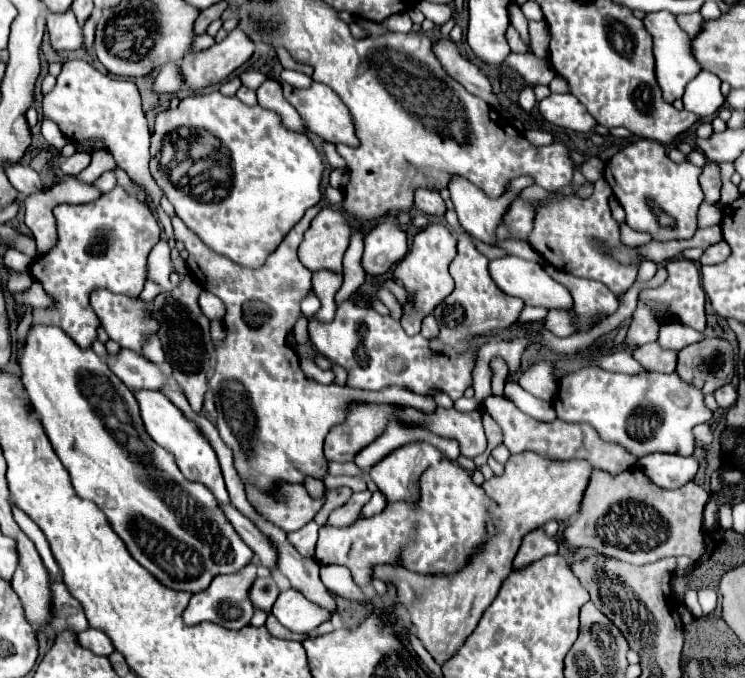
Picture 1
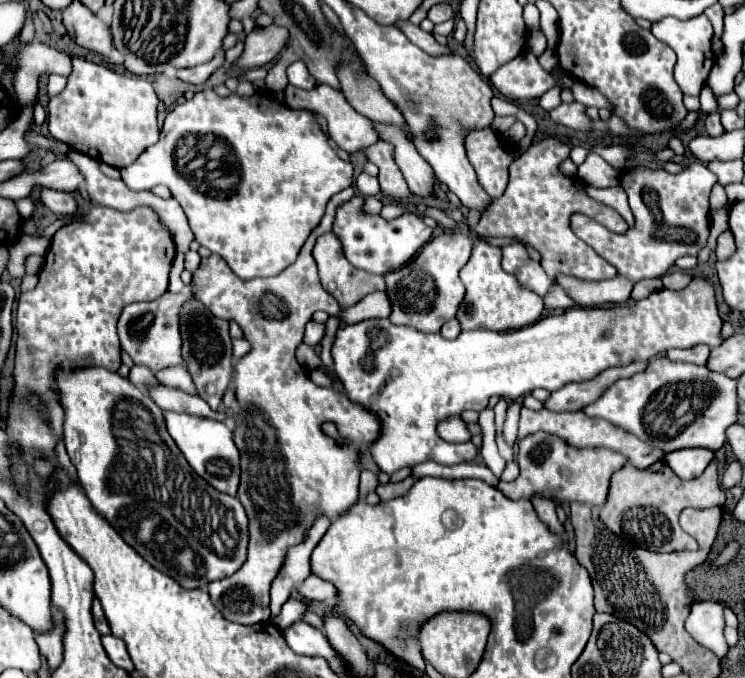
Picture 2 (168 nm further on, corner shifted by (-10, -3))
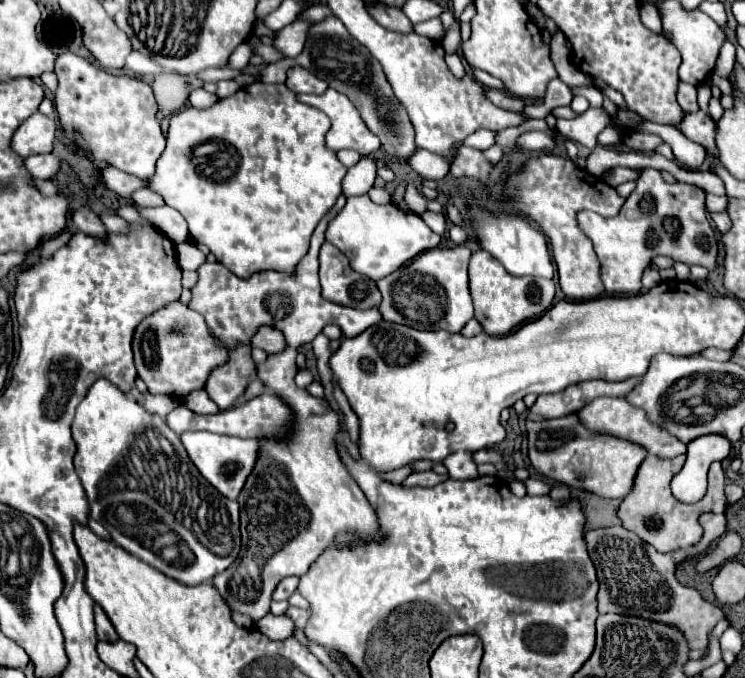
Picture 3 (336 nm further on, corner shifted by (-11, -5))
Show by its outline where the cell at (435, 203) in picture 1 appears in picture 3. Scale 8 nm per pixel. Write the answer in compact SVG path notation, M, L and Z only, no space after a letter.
M329 15L319 23L311 23L303 51L295 59L287 57L287 59L269 63L261 71L261 81L263 83L285 83L285 73L293 65L307 67L319 79L327 81L329 87L347 95L351 99L351 103L355 105L355 109L359 111L365 125L369 127L369 131L381 139L381 147L385 149L387 155L407 161L417 151L413 125L411 125L407 113L403 111L401 103L395 99L379 61L373 59L371 53L357 39L353 39L347 33L345 25L335 15Z

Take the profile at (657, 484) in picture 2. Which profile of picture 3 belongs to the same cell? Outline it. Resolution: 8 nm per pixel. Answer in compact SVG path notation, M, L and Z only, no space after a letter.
M647 455L635 475L631 493L621 501L619 511L617 511L617 515L623 521L623 527L627 531L633 531L645 543L657 547L657 551L661 551L661 553L671 553L677 549L697 545L703 535L703 529L697 523L697 517L705 511L725 511L725 507L729 505L727 497L725 497L725 471L723 471L721 463L711 465L709 487L707 487L707 493L703 499L699 499L697 503L689 503L689 505L677 501L671 495L669 483L681 471L683 461L685 461L685 455L679 455L675 459L659 459L659 457Z

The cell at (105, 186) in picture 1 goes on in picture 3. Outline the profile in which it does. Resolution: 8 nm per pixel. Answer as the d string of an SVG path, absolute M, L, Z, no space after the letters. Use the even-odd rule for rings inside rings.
M251 83L247 87L241 87L235 95L225 97L225 99L217 99L211 107L207 109L197 109L197 107L185 107L179 113L171 115L169 121L169 133L167 133L167 147L161 153L161 157L157 159L157 169L155 173L145 179L147 187L155 193L159 193L167 205L175 207L187 221L189 225L189 233L191 239L195 243L203 243L211 249L211 253L217 257L219 263L223 263L231 273L235 273L241 279L249 279L253 273L259 271L285 271L285 273L293 273L295 265L301 261L301 257L307 253L309 247L309 237L313 233L313 229L317 227L319 219L325 215L325 211L329 211L337 197L341 195L341 181L347 173L347 167L337 159L335 151L327 149L325 145L325 133L329 131L331 123L329 117L311 107L311 105L303 105L295 99L295 93L289 91L285 85L267 85L267 83ZM201 115L207 115L207 133L197 133L197 125L201 123Z

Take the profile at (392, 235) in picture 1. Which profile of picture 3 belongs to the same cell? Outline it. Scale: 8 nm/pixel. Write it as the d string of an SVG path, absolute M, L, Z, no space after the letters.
M369 195L347 197L345 207L329 221L327 241L347 255L351 267L371 279L383 279L415 255L439 245L441 237L433 233L419 215L407 215L389 205L375 205Z

